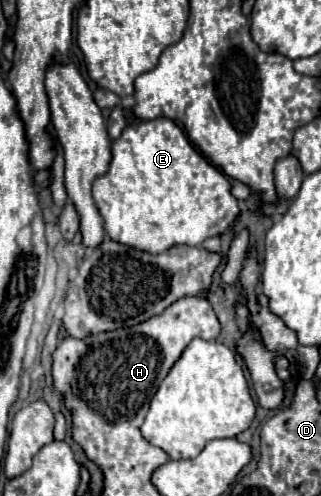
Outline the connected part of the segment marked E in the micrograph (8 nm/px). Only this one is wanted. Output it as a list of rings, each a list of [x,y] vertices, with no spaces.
[[[166,117],[150,119],[136,125],[136,129],[126,127],[122,131],[122,137],[112,143],[108,171],[94,179],[92,195],[110,239],[150,253],[162,253],[172,245],[200,245],[208,237],[224,233],[240,211],[238,201],[232,195],[230,179],[198,153],[184,131]]]

